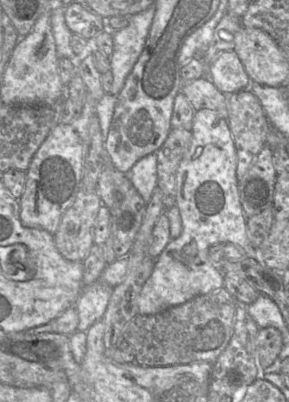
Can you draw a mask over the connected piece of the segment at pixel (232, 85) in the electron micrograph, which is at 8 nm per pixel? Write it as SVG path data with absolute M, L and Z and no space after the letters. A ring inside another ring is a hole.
M234 50L219 53L206 67L205 75L226 95L247 89L251 84L251 79Z

